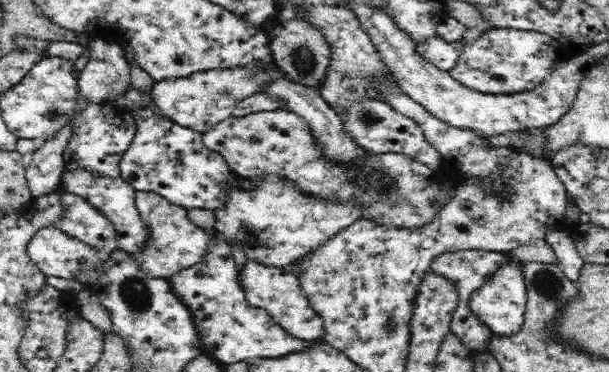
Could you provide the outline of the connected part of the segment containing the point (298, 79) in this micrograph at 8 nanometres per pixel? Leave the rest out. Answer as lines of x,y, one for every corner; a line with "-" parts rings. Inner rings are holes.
298,16
281,25
279,36
270,39
274,64
296,83
319,88
325,78
331,62
331,51
327,39
315,25

